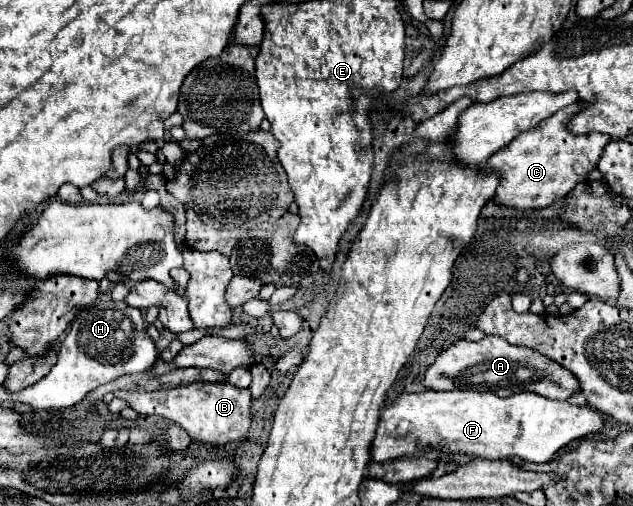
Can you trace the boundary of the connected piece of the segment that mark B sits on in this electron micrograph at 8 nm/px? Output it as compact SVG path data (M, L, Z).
M187 383L161 391L117 391L117 393L115 397L127 401L127 405L135 409L139 415L155 415L179 423L197 443L227 445L231 441L241 439L251 425L249 389L239 389L229 383Z

